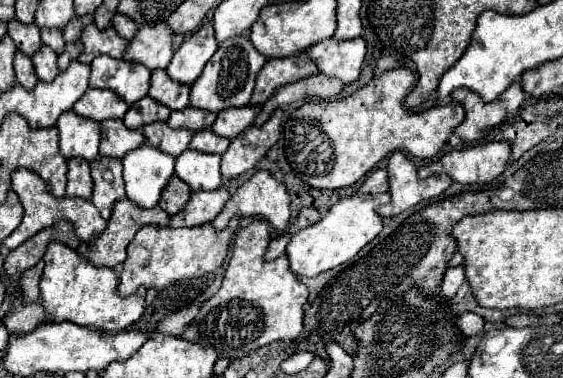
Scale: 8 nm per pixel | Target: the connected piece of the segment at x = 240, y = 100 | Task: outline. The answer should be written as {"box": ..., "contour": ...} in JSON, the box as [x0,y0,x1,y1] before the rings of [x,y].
{"box":[191,34,265,114],"contour":[[[243,34],[243,38],[229,38],[227,42],[221,42],[211,62],[207,62],[203,74],[199,76],[199,82],[193,82],[191,86],[191,106],[217,114],[225,108],[239,108],[249,104],[255,76],[263,68],[263,64],[265,58],[255,50],[255,46],[251,46],[249,34]]]}

